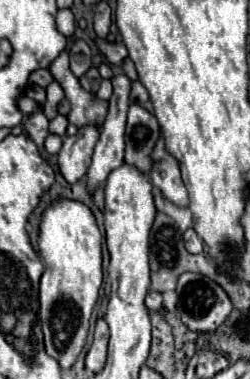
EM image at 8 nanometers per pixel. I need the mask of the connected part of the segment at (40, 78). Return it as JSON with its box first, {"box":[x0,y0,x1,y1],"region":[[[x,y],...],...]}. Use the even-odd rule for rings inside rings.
{"box":[29,69,53,87],"region":[[[37,69],[37,71],[33,71],[33,73],[31,73],[29,81],[31,81],[31,83],[35,83],[35,85],[41,85],[41,87],[47,87],[47,85],[53,81],[53,77],[51,77],[49,69]]]}

